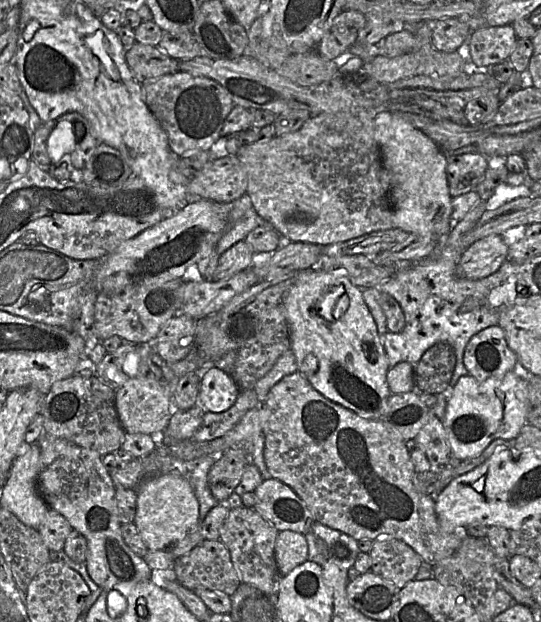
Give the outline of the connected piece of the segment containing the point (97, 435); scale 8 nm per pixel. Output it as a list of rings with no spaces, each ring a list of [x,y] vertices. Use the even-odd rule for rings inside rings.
[[[73,375],[56,382],[42,402],[40,414],[44,418],[44,433],[94,450],[102,456],[121,449],[126,431],[115,407],[115,391],[95,375],[88,378]]]

